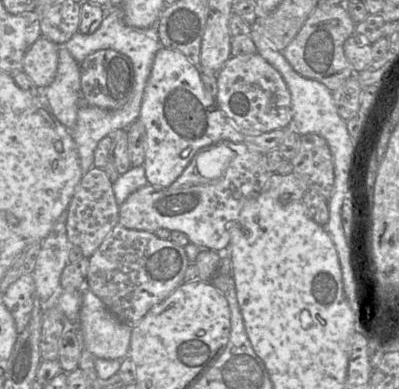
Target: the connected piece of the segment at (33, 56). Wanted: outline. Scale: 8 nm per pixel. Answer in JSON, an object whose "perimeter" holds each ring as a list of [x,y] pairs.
{"perimeter":[[[40,36],[24,55],[22,70],[40,89],[49,86],[58,67],[59,45]]]}

